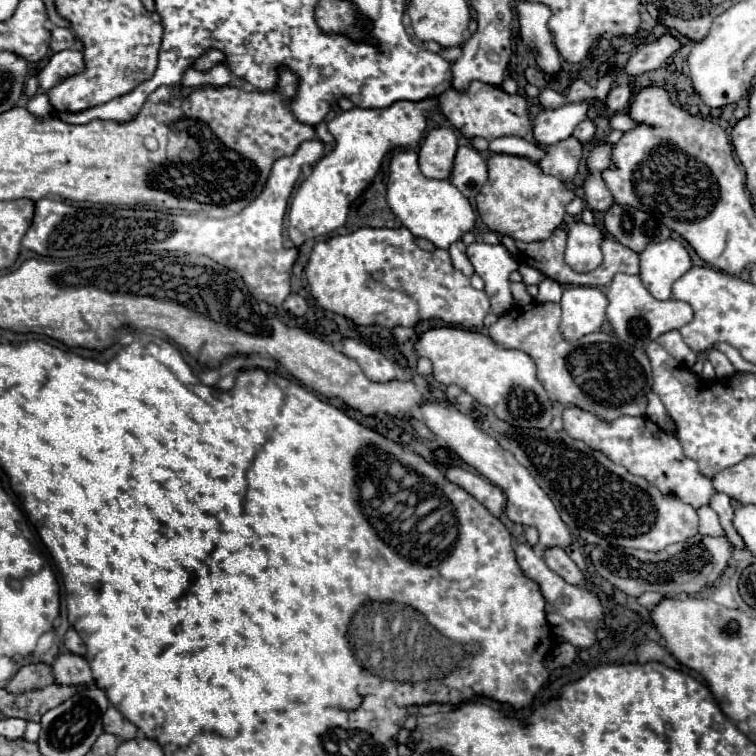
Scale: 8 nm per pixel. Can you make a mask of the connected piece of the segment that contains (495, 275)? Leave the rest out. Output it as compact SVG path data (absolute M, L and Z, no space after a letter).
M472 243L468 245L468 259L474 265L476 273L484 279L486 295L490 299L490 307L494 315L504 315L512 305L510 293L510 273L518 269L518 263L506 251L504 245L488 245L488 243Z

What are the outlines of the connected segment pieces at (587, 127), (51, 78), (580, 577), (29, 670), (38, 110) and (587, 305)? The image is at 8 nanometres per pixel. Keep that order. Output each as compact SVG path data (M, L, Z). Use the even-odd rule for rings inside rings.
M592 119L582 121L582 123L574 129L574 137L576 137L580 143L588 143L588 141L592 141L594 133L596 133L596 125L594 125Z
M66 49L66 51L54 53L48 67L38 75L40 87L44 91L50 91L62 79L68 79L70 75L78 75L78 71L84 71L84 59L80 51Z
M552 547L544 551L544 561L546 565L558 573L566 583L574 583L578 587L582 587L586 583L584 573L576 567L576 563L566 555L566 551L562 547Z
M44 663L38 665L26 665L22 667L12 681L6 685L8 693L26 693L26 691L34 691L34 689L44 689L48 685L52 685L52 669Z
M36 95L36 97L32 97L30 103L28 103L28 111L30 111L32 115L38 115L38 117L58 117L56 111L54 111L46 101L48 101L46 95Z
M568 287L562 293L560 331L566 341L574 343L580 337L594 333L606 319L606 295L596 287Z

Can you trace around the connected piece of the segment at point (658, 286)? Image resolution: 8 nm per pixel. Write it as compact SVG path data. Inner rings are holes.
M678 239L650 243L640 253L640 279L656 299L670 299L672 283L690 267L690 255Z

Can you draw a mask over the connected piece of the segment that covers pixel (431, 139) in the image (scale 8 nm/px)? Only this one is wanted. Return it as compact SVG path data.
M448 127L432 129L418 151L418 163L422 175L432 179L448 179L454 167L456 149L458 149L458 137L452 129Z

